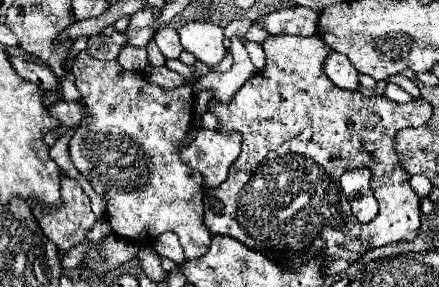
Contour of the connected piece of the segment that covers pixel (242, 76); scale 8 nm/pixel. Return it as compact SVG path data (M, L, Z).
M232 37L230 43L234 55L234 65L230 71L208 73L200 77L194 85L182 85L176 89L162 89L144 79L140 73L126 71L122 65L118 65L118 61L98 61L94 57L88 57L86 51L76 57L72 73L76 77L76 89L80 91L82 101L90 111L90 117L74 129L70 141L72 147L68 151L74 167L90 181L98 195L104 195L108 205L108 221L116 235L126 237L132 243L146 243L154 241L164 231L172 231L180 237L188 259L198 259L208 251L212 235L202 221L204 183L200 173L188 169L188 165L180 161L180 149L184 137L190 131L190 107L194 103L194 95L198 95L200 91L210 91L222 103L228 103L238 93L238 89L256 73L242 39Z

